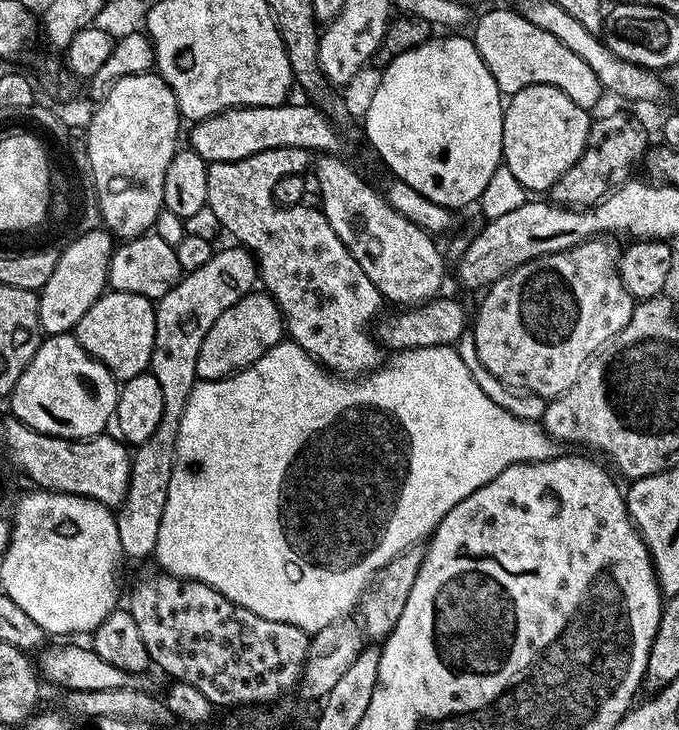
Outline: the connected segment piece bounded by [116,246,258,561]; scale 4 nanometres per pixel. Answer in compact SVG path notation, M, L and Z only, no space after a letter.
M231 247L221 252L220 249L213 251L206 266L198 266L198 270L181 275L180 281L163 298L155 301L156 329L150 371L154 378L158 378L158 386L162 386L162 422L158 422L158 430L154 430L146 442L135 445L131 453L126 498L116 512L118 542L122 542L122 550L129 561L144 560L147 556L149 559L156 550L170 478L176 465L178 426L192 387L198 382L198 350L202 350L202 342L206 342L210 326L214 326L226 310L235 308L240 299L249 295L252 287L258 284L256 257L247 248Z

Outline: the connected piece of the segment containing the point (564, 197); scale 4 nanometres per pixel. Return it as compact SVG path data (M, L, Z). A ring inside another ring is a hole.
M612 112L609 116L595 117L588 131L588 141L574 166L554 182L550 196L555 203L570 208L593 208L609 192L629 179L635 164L643 161L648 149L648 132L632 116L624 112Z

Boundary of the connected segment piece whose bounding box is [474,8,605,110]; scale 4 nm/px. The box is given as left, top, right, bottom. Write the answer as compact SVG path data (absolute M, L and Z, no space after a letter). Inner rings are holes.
M492 8L480 16L476 24L474 43L482 62L494 74L494 82L498 82L501 93L511 94L526 86L549 84L572 99L574 103L589 110L605 95L598 77L578 54L573 54L567 46L562 46L554 34L546 34L546 30L538 30L534 22L520 15L519 11L508 8Z

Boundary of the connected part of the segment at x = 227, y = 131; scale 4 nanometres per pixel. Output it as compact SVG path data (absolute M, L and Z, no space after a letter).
M310 102L292 103L270 107L228 108L209 119L197 121L191 127L189 149L208 163L241 161L250 154L286 146L298 146L314 154L339 155L342 152L342 140L331 117Z

